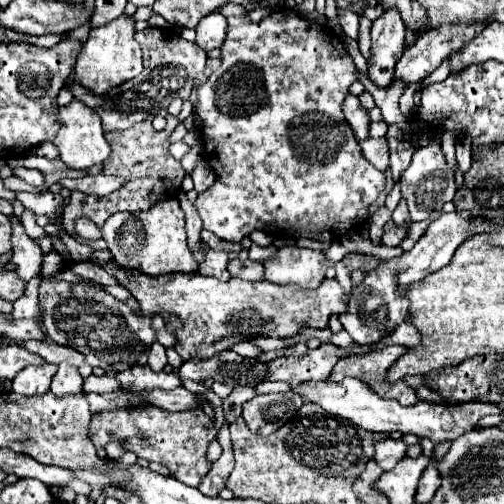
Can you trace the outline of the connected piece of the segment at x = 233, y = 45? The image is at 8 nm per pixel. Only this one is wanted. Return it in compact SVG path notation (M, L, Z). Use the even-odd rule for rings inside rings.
M295 9L273 11L259 23L253 23L249 17L227 17L227 37L221 45L221 67L209 77L205 85L199 87L199 103L195 107L195 113L203 121L201 135L203 135L205 159L217 173L217 181L209 189L199 193L195 199L195 207L203 219L203 229L215 233L225 241L241 241L255 229L265 229L295 239L309 237L319 241L333 241L347 229L361 225L361 219L369 217L369 205L385 189L385 175L363 157L359 139L355 139L355 133L351 133L351 127L343 117L343 99L347 97L347 91L353 81L357 81L355 65L345 45L335 37L331 29L327 29L321 23L301 19Z

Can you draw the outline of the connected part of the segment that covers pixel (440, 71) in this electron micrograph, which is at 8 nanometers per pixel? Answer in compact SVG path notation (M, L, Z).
M443 59L443 63L441 63L441 65L439 65L439 67L437 67L437 69L435 69L435 71L433 71L433 73L431 73L423 83L421 83L421 89L423 89L425 85L429 85L429 83L443 81L443 79L449 75L449 71L451 71L451 69L447 69L447 59Z

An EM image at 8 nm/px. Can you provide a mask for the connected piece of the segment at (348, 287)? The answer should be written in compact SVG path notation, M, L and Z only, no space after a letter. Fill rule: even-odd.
M343 260L335 264L335 271L335 279L340 282L340 285L345 293L350 294L352 292L353 285L351 282L350 271L345 266Z

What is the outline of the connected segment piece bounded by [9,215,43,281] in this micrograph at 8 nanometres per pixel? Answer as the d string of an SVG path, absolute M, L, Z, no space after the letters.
M11 215L9 221L11 221L11 225L13 225L13 237L11 237L13 257L11 257L11 261L17 265L19 277L21 277L23 281L29 281L29 279L33 279L33 277L39 273L41 261L43 261L43 253L41 253L39 243L33 241L33 239L25 233L21 221L19 221L15 215Z

